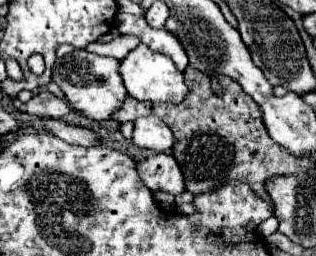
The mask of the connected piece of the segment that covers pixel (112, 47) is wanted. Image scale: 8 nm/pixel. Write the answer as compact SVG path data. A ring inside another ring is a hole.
M116 36L110 42L92 42L92 44L86 46L86 50L88 52L96 52L100 56L112 56L112 58L122 60L138 44L140 44L140 40L134 38L134 36Z

